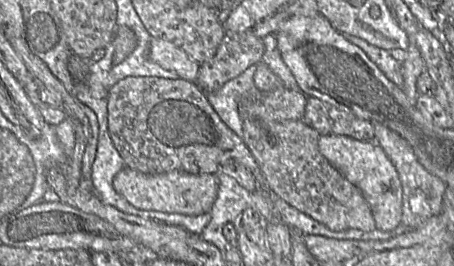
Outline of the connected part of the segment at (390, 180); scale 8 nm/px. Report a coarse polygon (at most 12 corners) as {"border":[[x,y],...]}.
{"border":[[321,135],[328,162],[362,192],[377,230],[401,224],[402,183],[381,146]]}

